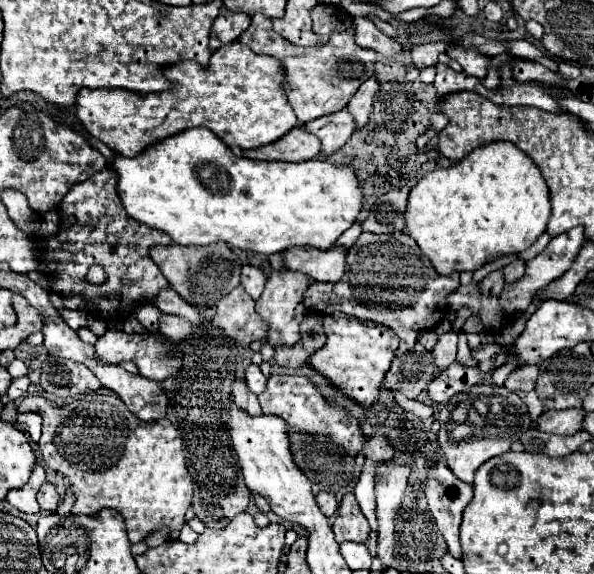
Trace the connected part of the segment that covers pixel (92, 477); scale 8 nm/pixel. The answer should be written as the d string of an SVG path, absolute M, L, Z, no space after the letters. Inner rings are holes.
M29 393L21 405L21 413L33 411L43 419L43 433L39 439L41 455L47 467L63 473L75 495L75 505L71 513L75 515L95 515L103 507L111 507L125 517L127 535L131 543L143 541L151 531L167 525L173 531L179 531L185 525L185 513L193 499L193 481L187 471L187 461L183 455L183 441L177 429L167 421L139 421L127 405L115 393L87 393L79 401L67 405L57 405L55 401L45 399L41 393Z

